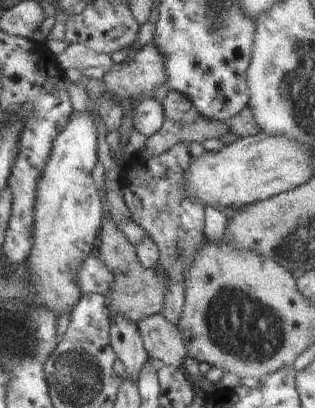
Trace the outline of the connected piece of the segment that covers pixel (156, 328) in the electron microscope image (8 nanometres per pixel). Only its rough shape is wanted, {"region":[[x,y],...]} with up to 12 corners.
{"region":[[163,314],[136,324],[149,358],[184,368],[188,353]]}

